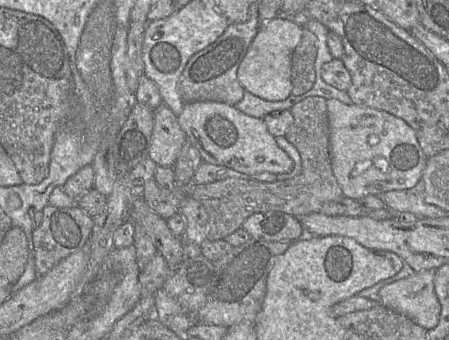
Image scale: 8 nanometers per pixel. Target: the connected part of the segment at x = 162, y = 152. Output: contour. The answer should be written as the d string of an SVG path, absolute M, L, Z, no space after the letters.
M166 104L159 105L154 110L149 157L157 165L174 167L186 140L187 136L178 122L178 116Z

